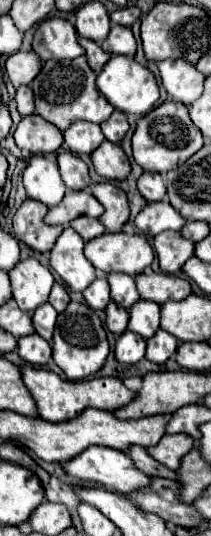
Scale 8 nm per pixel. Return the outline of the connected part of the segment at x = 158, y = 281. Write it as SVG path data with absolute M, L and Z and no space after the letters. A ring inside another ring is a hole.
M142 272L136 276L138 292L144 300L164 304L166 300L184 300L192 294L188 280L164 272Z

